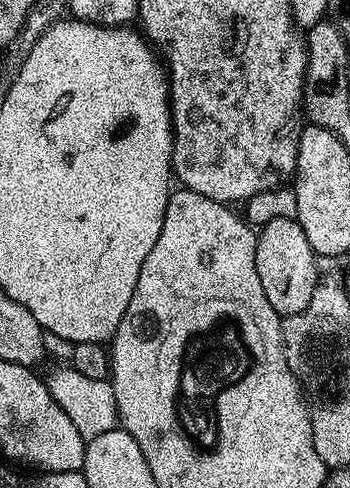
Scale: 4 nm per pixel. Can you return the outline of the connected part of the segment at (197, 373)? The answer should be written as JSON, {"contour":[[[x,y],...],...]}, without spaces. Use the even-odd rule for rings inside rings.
{"contour":[[[215,327],[203,336],[195,337],[186,347],[185,365],[182,366],[181,392],[184,404],[180,414],[182,425],[190,440],[203,451],[218,444],[218,397],[228,386],[236,384],[250,367],[250,352],[237,328]]]}

